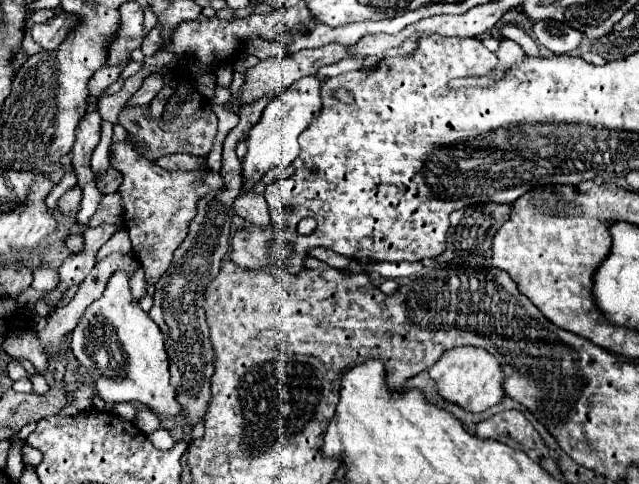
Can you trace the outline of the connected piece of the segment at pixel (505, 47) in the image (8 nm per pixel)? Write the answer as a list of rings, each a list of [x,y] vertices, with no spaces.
[[[500,40],[500,48],[496,50],[496,56],[498,56],[498,64],[496,64],[496,68],[490,74],[486,74],[486,76],[472,76],[472,78],[460,78],[460,80],[450,80],[448,86],[450,88],[460,88],[460,86],[490,86],[490,84],[498,82],[504,76],[504,72],[506,72],[506,68],[510,64],[522,62],[526,58],[526,54],[522,52],[522,48],[516,42],[512,42],[512,40]]]

